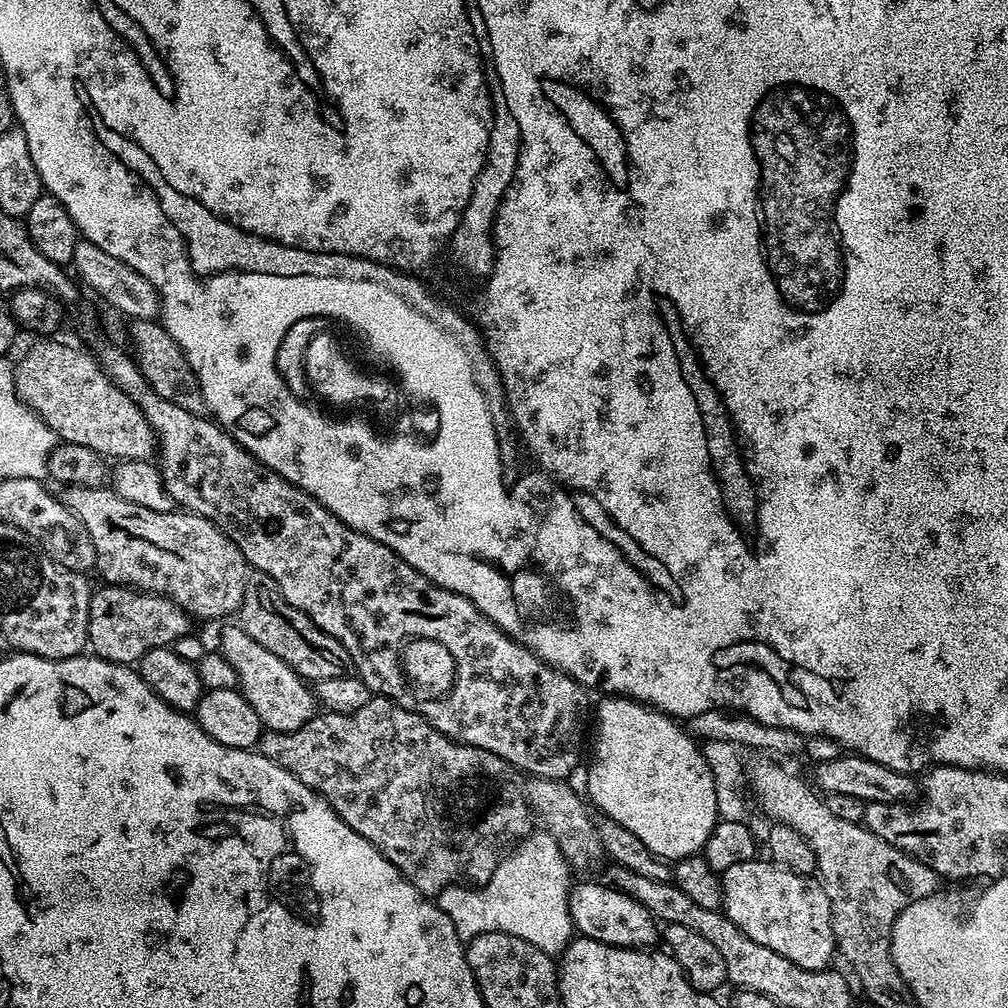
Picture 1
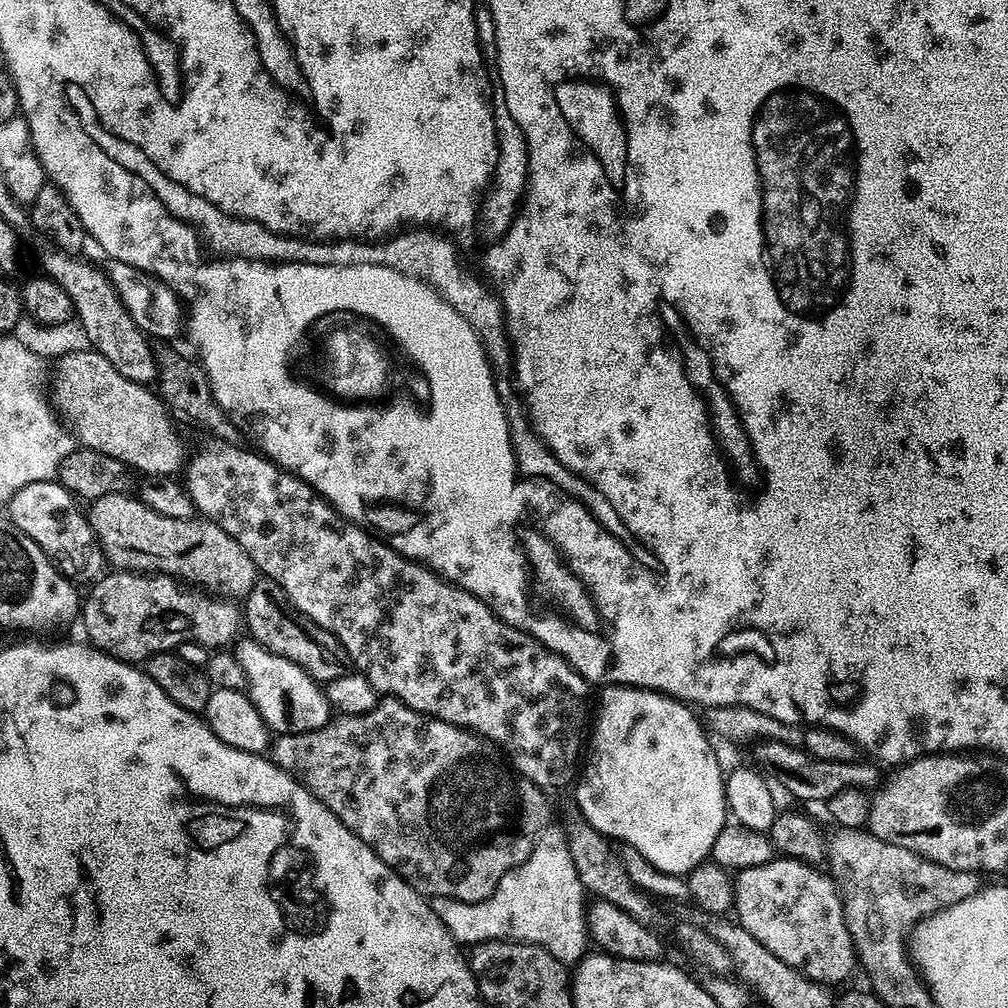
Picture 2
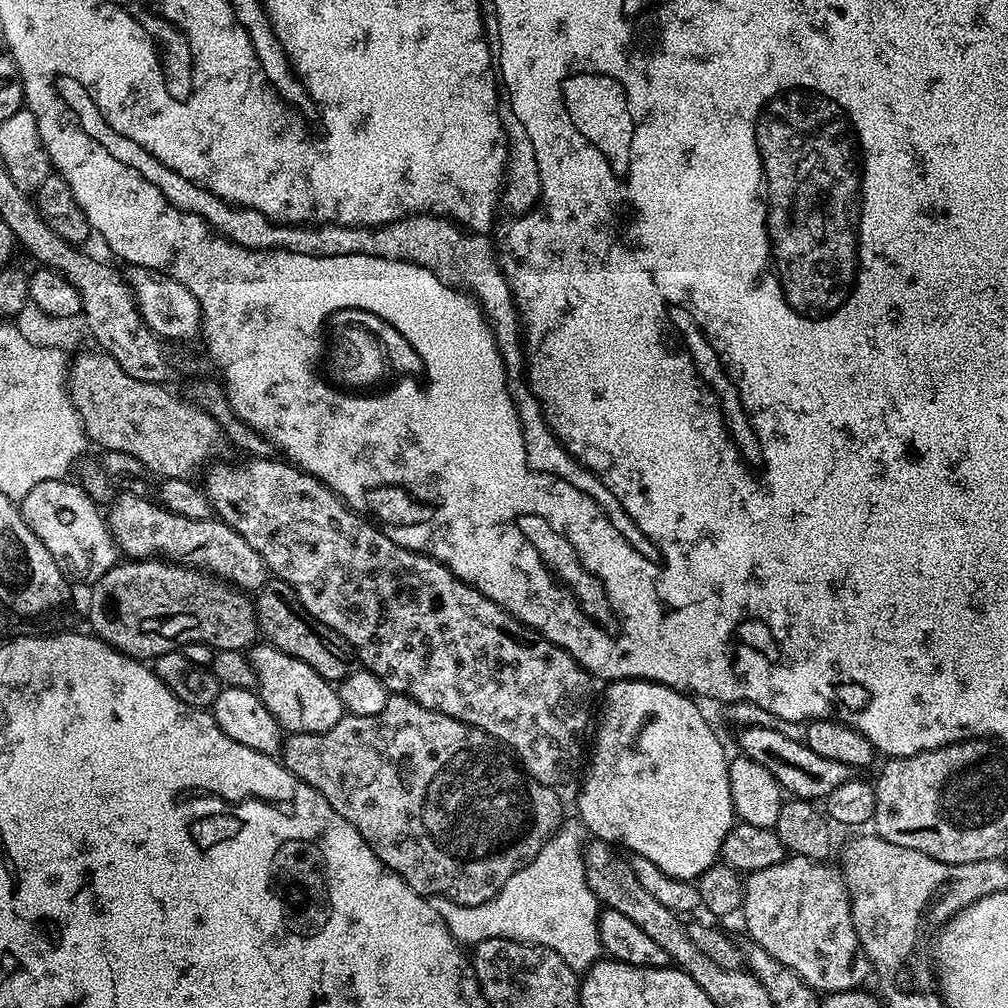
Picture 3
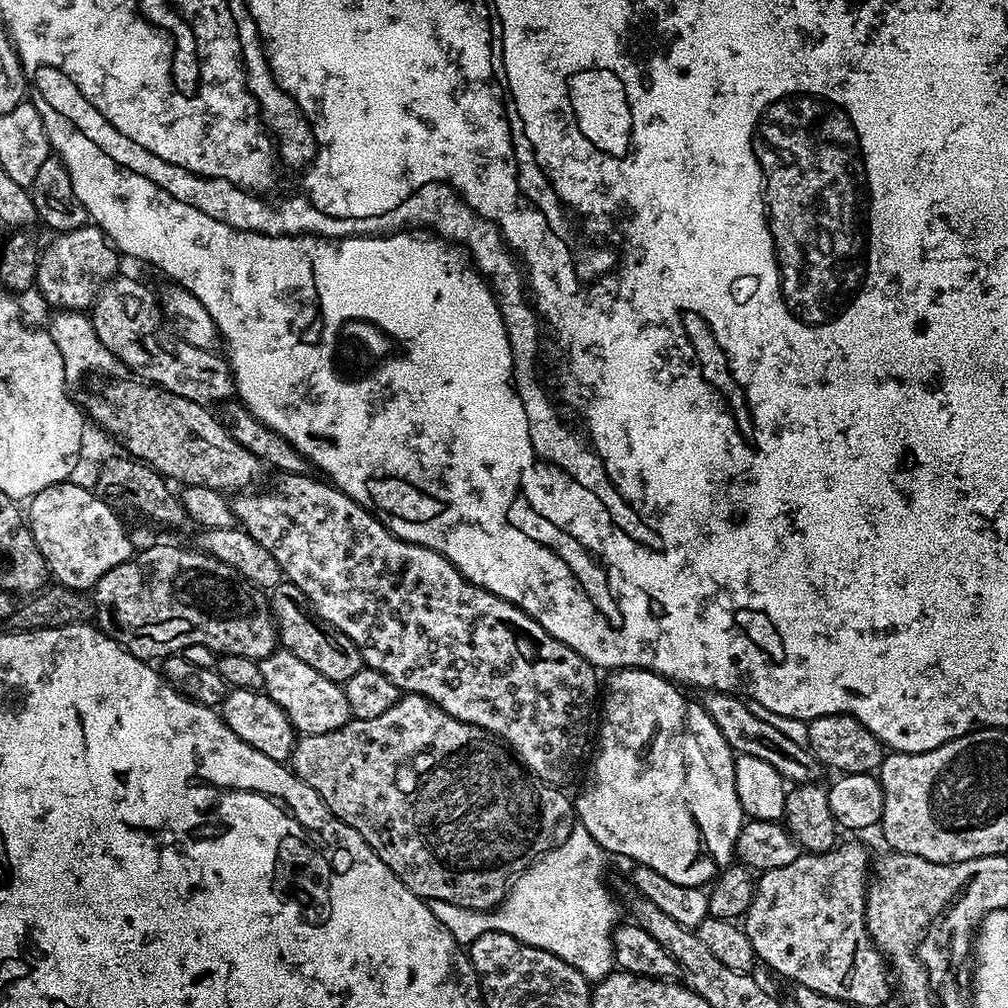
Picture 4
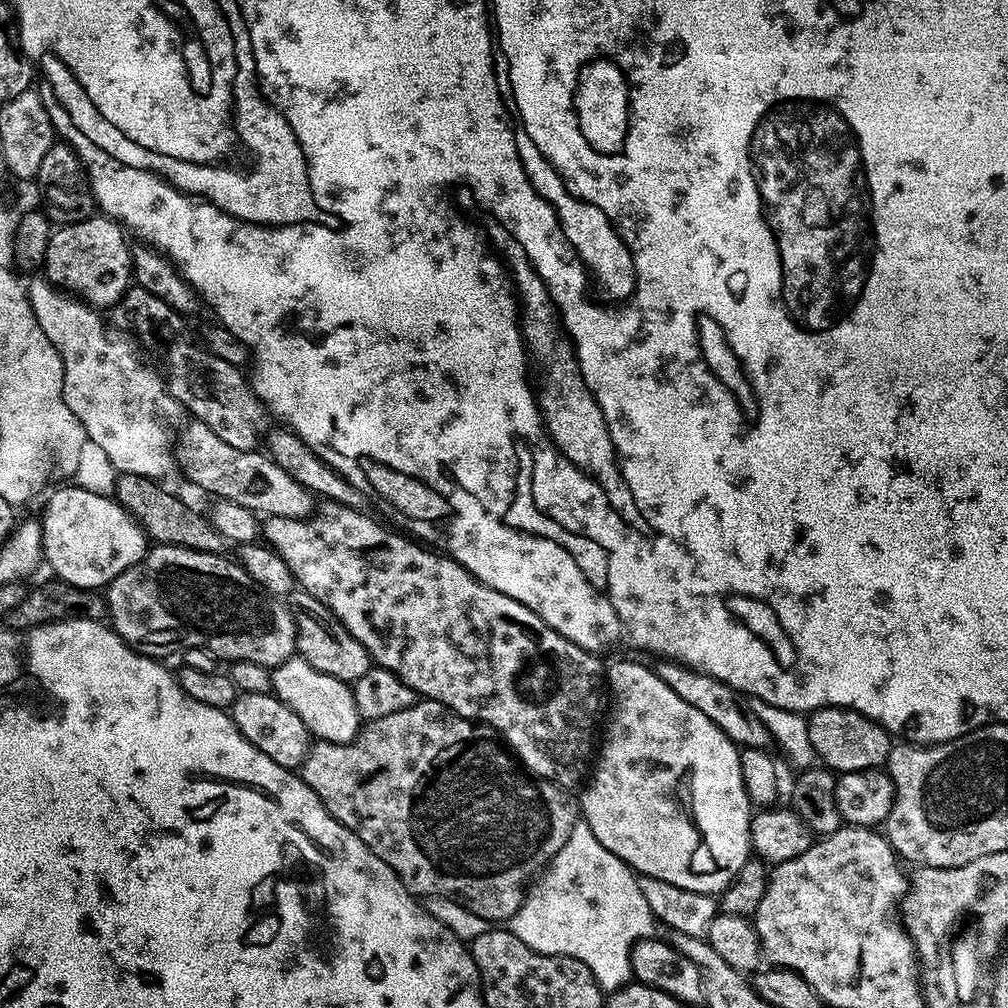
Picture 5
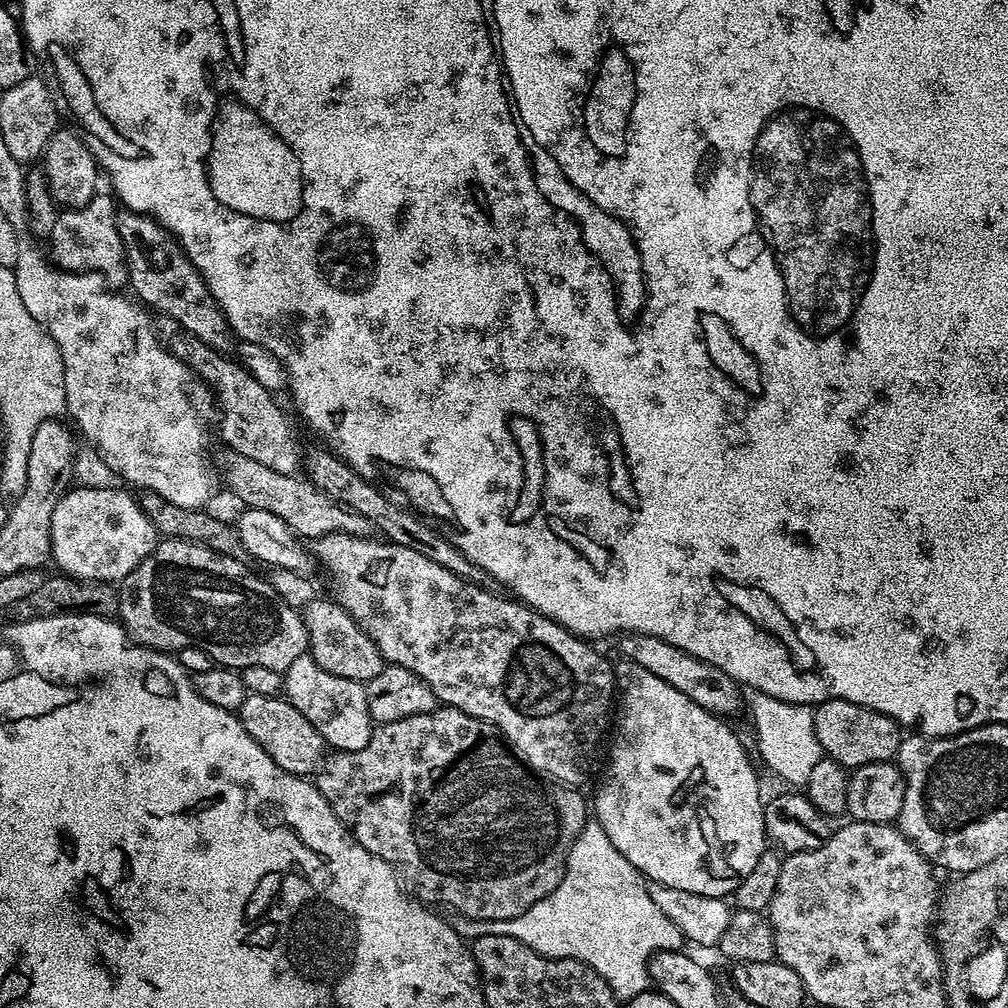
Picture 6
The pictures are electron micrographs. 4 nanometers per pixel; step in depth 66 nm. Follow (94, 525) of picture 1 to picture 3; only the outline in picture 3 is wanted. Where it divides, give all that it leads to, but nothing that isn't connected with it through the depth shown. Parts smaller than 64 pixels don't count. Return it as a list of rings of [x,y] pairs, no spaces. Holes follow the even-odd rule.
[[[121,494],[111,501],[112,508],[106,512],[108,529],[112,541],[128,560],[151,560],[159,558],[173,564],[183,564],[185,568],[203,570],[213,577],[227,582],[231,587],[248,594],[259,592],[270,578],[263,558],[232,527],[219,518],[195,520],[182,518],[167,512],[159,503],[143,500],[140,496]]]

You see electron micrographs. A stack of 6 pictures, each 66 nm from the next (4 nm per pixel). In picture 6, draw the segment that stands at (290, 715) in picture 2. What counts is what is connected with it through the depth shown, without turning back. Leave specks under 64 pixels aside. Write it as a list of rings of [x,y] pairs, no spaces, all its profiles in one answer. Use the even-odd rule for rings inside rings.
[[[311,654],[294,658],[294,662],[290,662],[282,675],[283,695],[294,706],[294,710],[299,710],[310,721],[310,726],[322,734],[329,749],[337,752],[362,750],[362,746],[370,742],[374,725],[366,706],[366,690],[361,681],[338,678],[338,674],[322,670]]]

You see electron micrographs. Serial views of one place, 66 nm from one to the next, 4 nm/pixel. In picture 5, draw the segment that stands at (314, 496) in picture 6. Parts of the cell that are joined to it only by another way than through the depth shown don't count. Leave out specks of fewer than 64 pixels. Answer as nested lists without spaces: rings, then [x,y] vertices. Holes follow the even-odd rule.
[[[192,418],[174,440],[174,455],[179,471],[192,484],[197,484],[204,492],[213,492],[213,497],[229,500],[261,517],[281,516],[302,520],[314,512],[314,497],[307,488],[295,480],[286,470],[282,470],[263,451],[234,450],[227,442],[222,442],[210,426]]]

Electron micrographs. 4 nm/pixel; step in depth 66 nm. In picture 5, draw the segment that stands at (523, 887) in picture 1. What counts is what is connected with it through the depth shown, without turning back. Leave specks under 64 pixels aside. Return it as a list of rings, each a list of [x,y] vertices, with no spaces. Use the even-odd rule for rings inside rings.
[[[583,818],[577,819],[570,838],[566,838],[566,846],[554,854],[548,867],[540,873],[538,879],[525,891],[524,901],[520,909],[507,922],[509,932],[513,932],[526,946],[538,950],[547,956],[569,956],[582,962],[594,974],[601,989],[611,994],[624,987],[633,979],[630,954],[637,940],[647,940],[657,935],[658,921],[646,906],[646,898],[642,898],[642,890],[637,873],[622,858],[618,858],[598,838],[594,838],[594,830]]]

